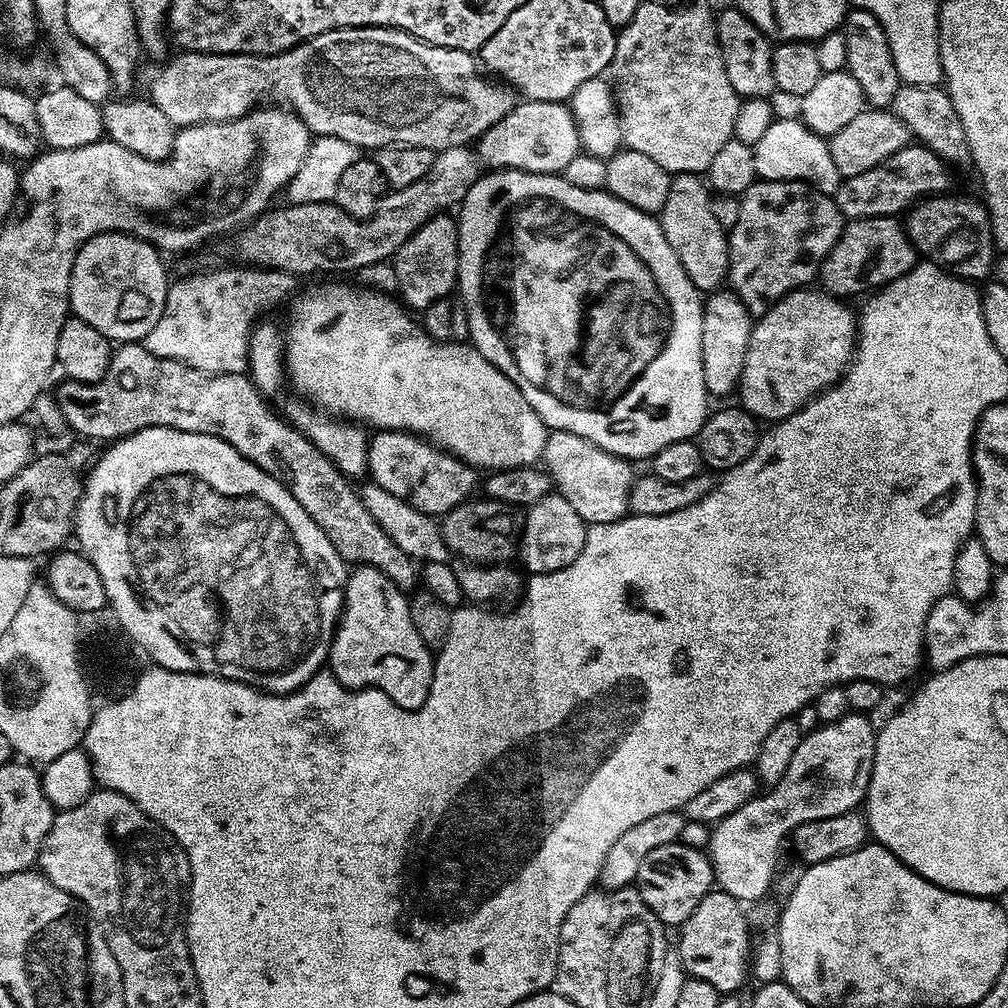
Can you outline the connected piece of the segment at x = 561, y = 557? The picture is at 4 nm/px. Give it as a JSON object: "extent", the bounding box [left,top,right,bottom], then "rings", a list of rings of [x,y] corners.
{"extent":[518,490,589,573],"rings":[[[553,490],[540,502],[534,502],[523,513],[522,527],[518,537],[518,560],[525,564],[529,573],[553,572],[562,570],[562,566],[570,566],[578,554],[582,554],[582,546],[586,546],[586,534],[589,525],[585,524],[578,513]]]}

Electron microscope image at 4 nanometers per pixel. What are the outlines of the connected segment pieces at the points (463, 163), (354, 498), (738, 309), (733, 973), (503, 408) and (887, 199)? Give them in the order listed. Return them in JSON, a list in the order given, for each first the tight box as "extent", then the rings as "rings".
[{"extent":[235,147,482,278],"rings":[[[471,147],[443,148],[433,155],[430,170],[426,170],[418,182],[385,192],[382,202],[378,202],[378,210],[368,220],[354,219],[334,202],[289,203],[286,208],[269,211],[239,229],[235,237],[236,252],[244,259],[241,261],[249,265],[292,272],[297,278],[312,276],[315,272],[352,274],[372,263],[391,261],[396,251],[427,220],[463,202],[470,186],[474,186],[481,175],[482,165]]]},{"extent":[54,342,417,594],"rings":[[[124,342],[113,351],[106,374],[98,382],[79,384],[77,380],[65,379],[63,383],[54,393],[54,399],[65,425],[80,435],[77,437],[88,442],[115,442],[147,428],[210,434],[234,446],[242,458],[282,482],[349,565],[382,570],[406,594],[417,587],[417,561],[386,538],[382,526],[374,522],[370,510],[360,501],[359,491],[348,485],[349,477],[338,471],[334,462],[287,420],[268,409],[269,403],[247,375],[212,375],[181,361],[155,357],[143,343]]]},{"extent":[702,290,754,397],"rings":[[[717,290],[703,301],[702,318],[702,366],[709,397],[728,396],[737,391],[742,366],[746,362],[746,350],[752,337],[754,317],[731,290]]]},{"extent":[678,890,750,994],"rings":[[[713,890],[708,892],[698,902],[694,914],[686,918],[686,922],[679,929],[680,945],[678,951],[680,961],[684,967],[685,977],[710,982],[721,994],[736,994],[741,990],[744,984],[744,975],[748,976],[750,972],[750,944],[748,946],[748,920],[744,917],[745,905],[734,899],[730,894]]]},{"extent":[282,283,549,470],"rings":[[[359,283],[352,284],[320,284],[317,288],[308,288],[291,297],[288,308],[288,325],[282,328],[284,337],[284,370],[286,380],[294,387],[295,395],[305,399],[309,404],[320,409],[321,412],[333,417],[353,421],[361,426],[367,426],[372,430],[387,430],[390,432],[414,432],[423,434],[438,448],[457,456],[477,470],[495,470],[497,468],[513,468],[514,466],[526,466],[536,464],[543,457],[546,438],[549,428],[544,425],[542,418],[526,402],[522,390],[506,378],[491,362],[480,353],[476,347],[468,342],[437,342],[424,331],[419,323],[416,324],[407,316],[405,305],[395,295],[377,291],[372,287],[361,286]]]},{"extent":[834,142,949,220],"rings":[[[919,142],[909,143],[908,147],[890,154],[886,162],[878,162],[871,170],[862,174],[843,177],[841,185],[834,195],[840,215],[848,220],[895,216],[907,213],[913,204],[929,197],[949,191],[949,165],[938,158],[930,149]]]}]

